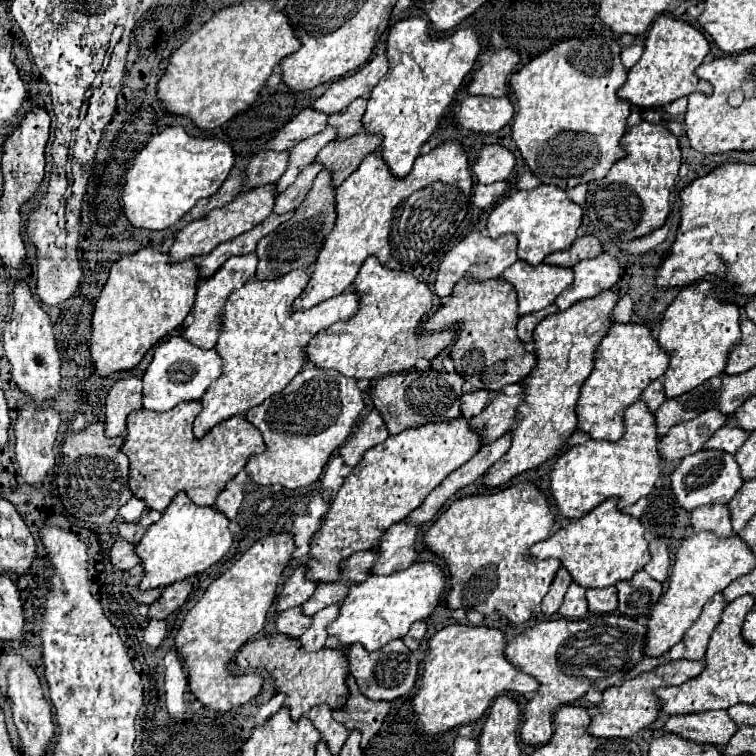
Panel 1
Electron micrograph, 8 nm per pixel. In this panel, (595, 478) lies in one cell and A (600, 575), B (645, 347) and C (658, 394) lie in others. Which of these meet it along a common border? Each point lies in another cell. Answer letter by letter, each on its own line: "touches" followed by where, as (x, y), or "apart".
A: touches (598, 505)
B: touches (624, 429)
C: touches (647, 404)

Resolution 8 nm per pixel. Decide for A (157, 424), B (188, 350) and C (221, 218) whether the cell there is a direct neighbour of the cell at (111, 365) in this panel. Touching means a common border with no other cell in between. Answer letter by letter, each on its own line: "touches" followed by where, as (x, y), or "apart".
A: apart
B: touches (166, 337)
C: touches (179, 261)

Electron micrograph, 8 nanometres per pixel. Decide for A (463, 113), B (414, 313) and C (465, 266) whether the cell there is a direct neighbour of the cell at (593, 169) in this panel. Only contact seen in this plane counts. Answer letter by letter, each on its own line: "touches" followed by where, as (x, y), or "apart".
A: touches (514, 108)
B: apart
C: apart

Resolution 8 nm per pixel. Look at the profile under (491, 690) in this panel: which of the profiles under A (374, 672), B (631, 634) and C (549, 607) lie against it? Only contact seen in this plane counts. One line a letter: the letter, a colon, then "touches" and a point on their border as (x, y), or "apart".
A: touches (418, 682)
B: touches (522, 670)
C: apart

